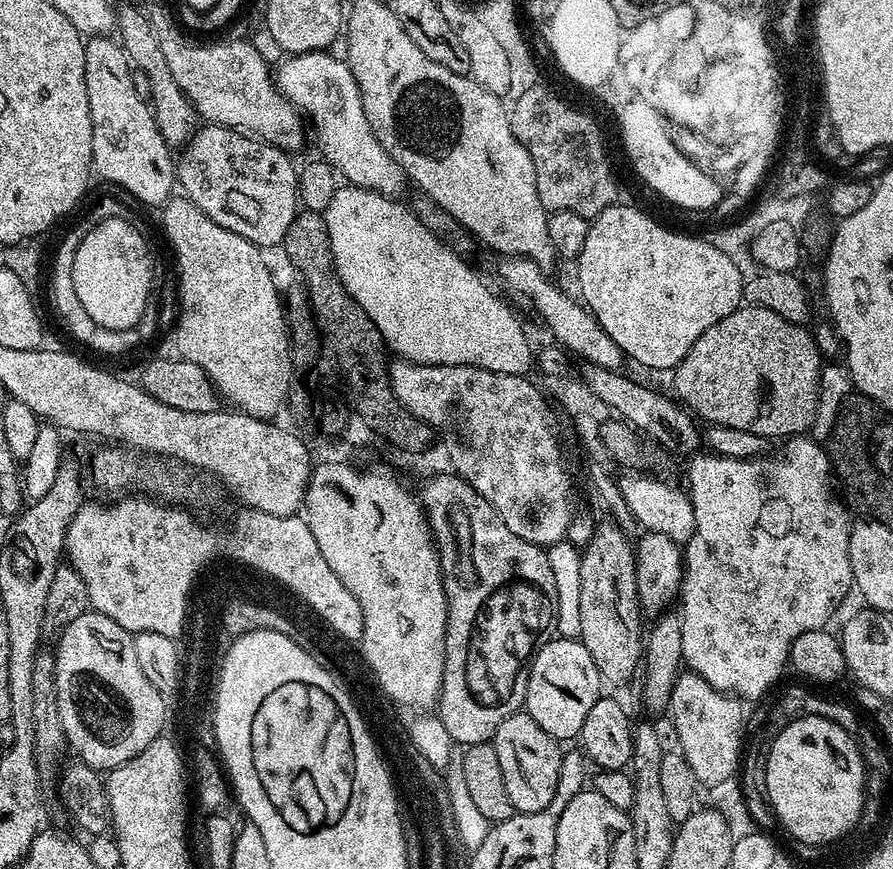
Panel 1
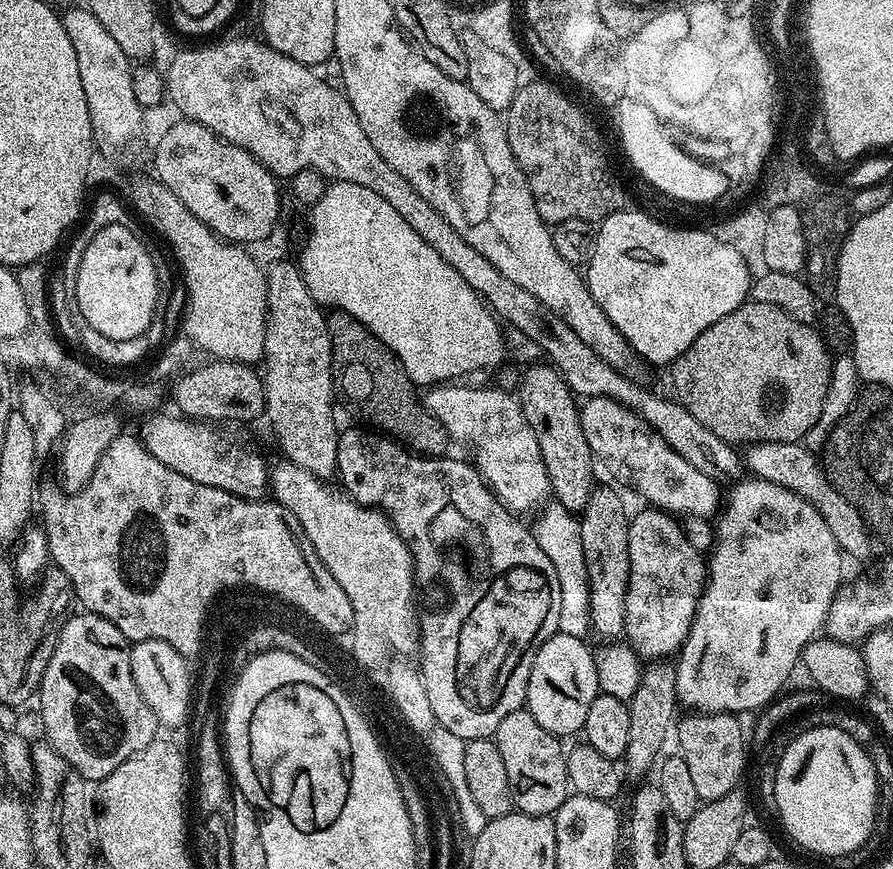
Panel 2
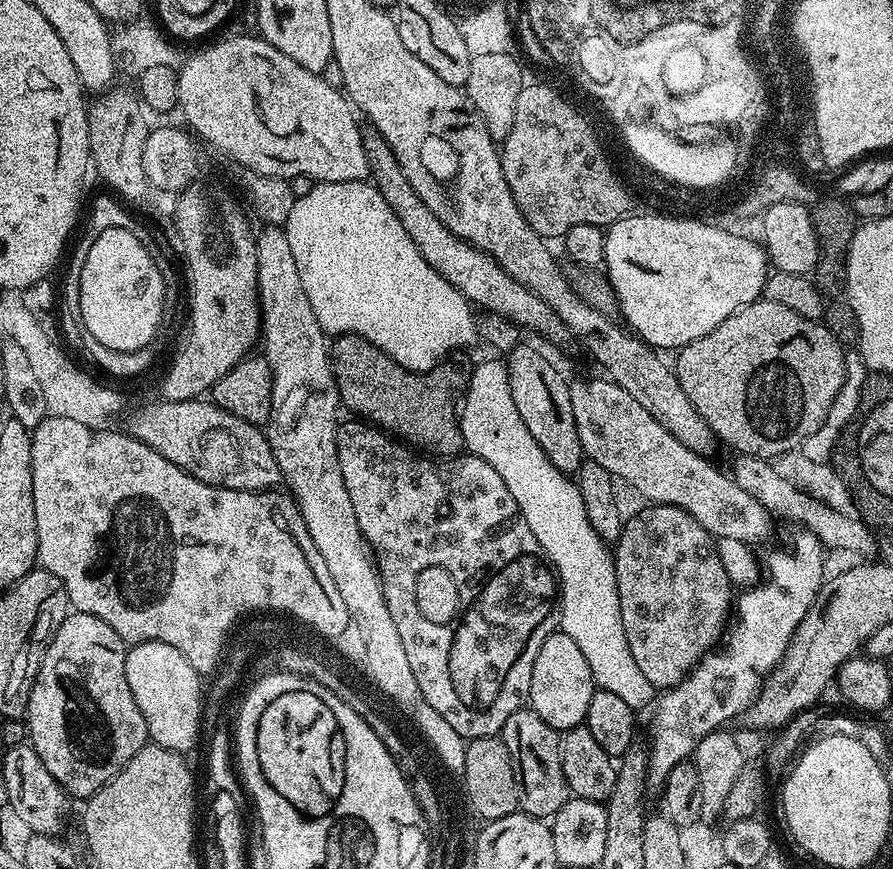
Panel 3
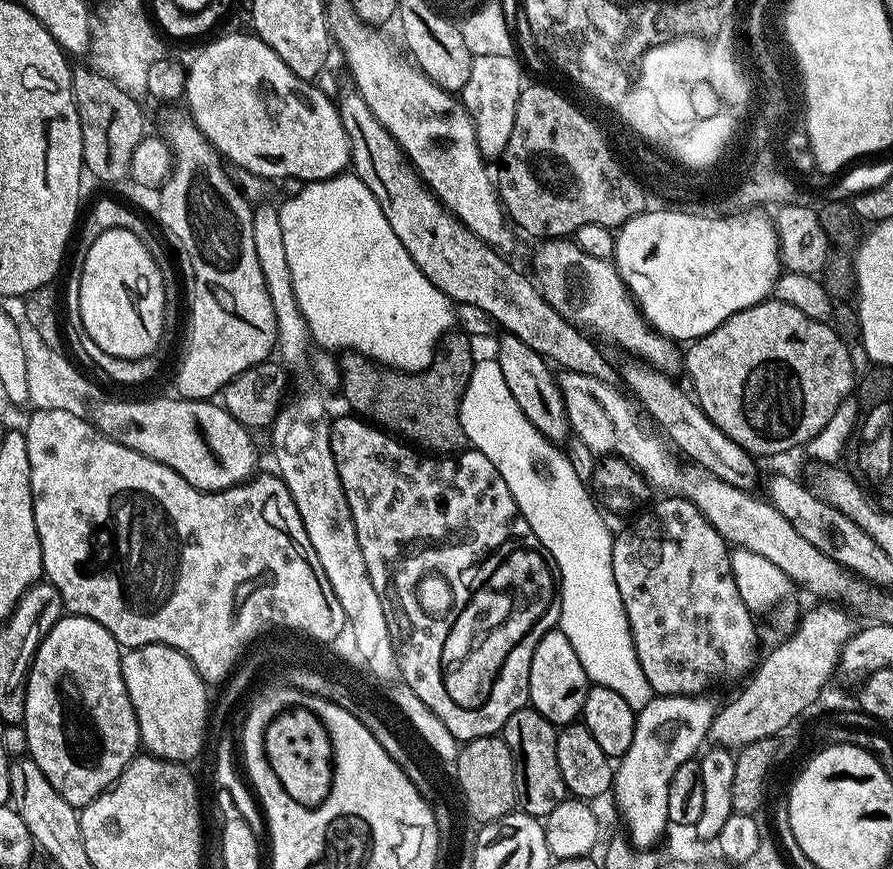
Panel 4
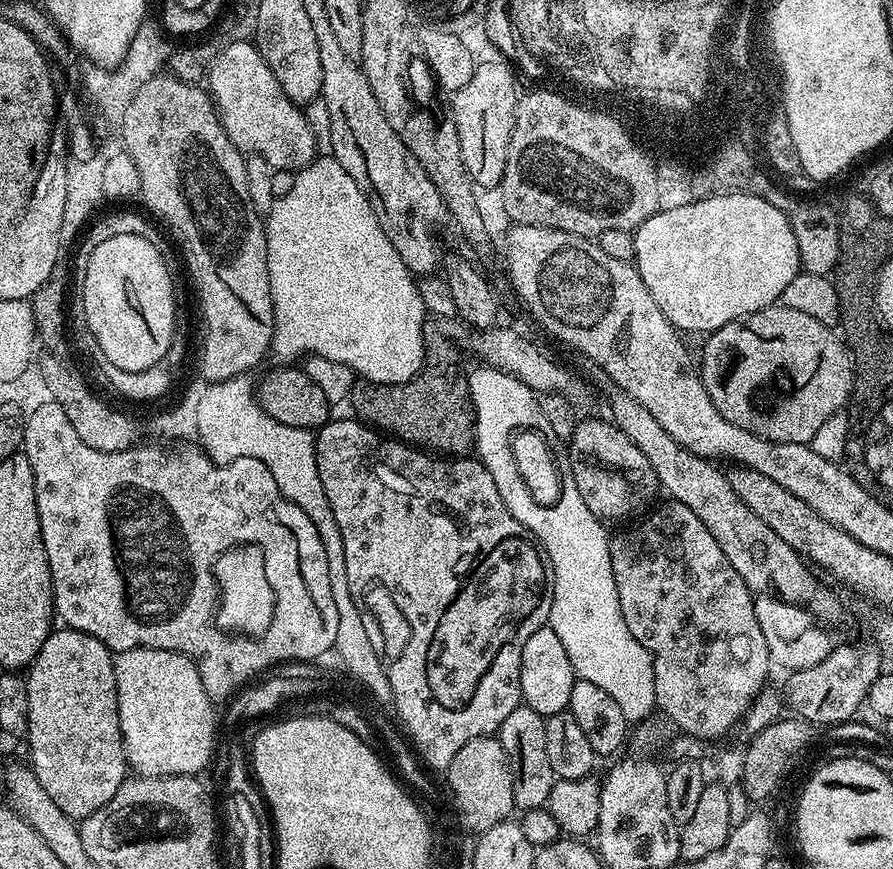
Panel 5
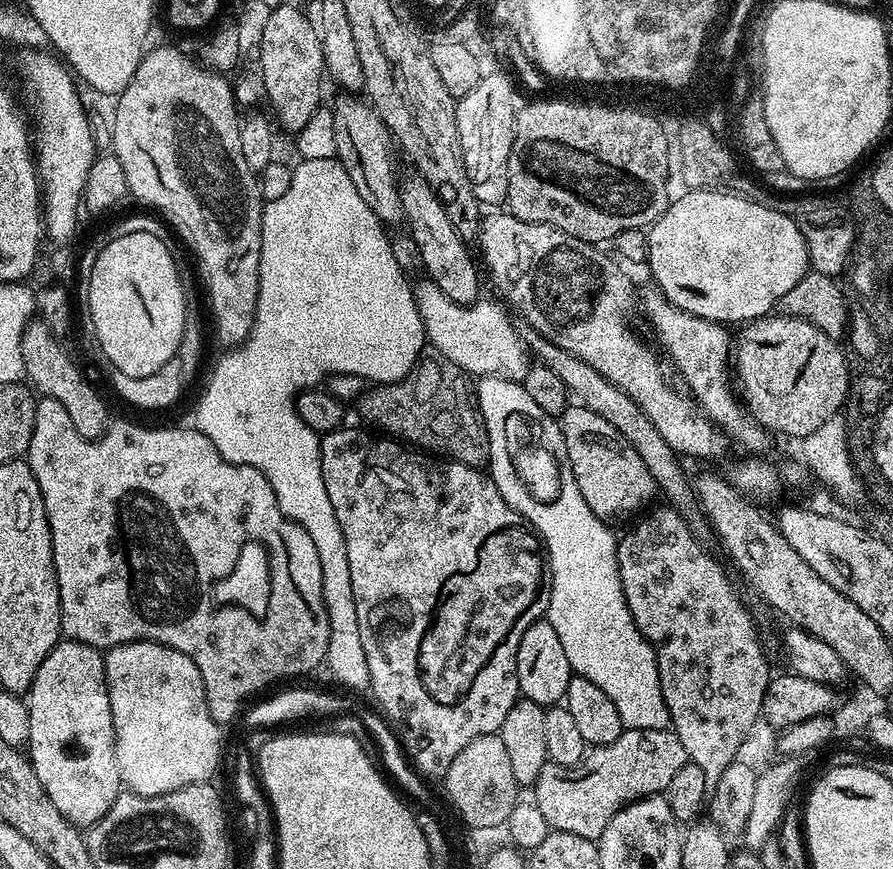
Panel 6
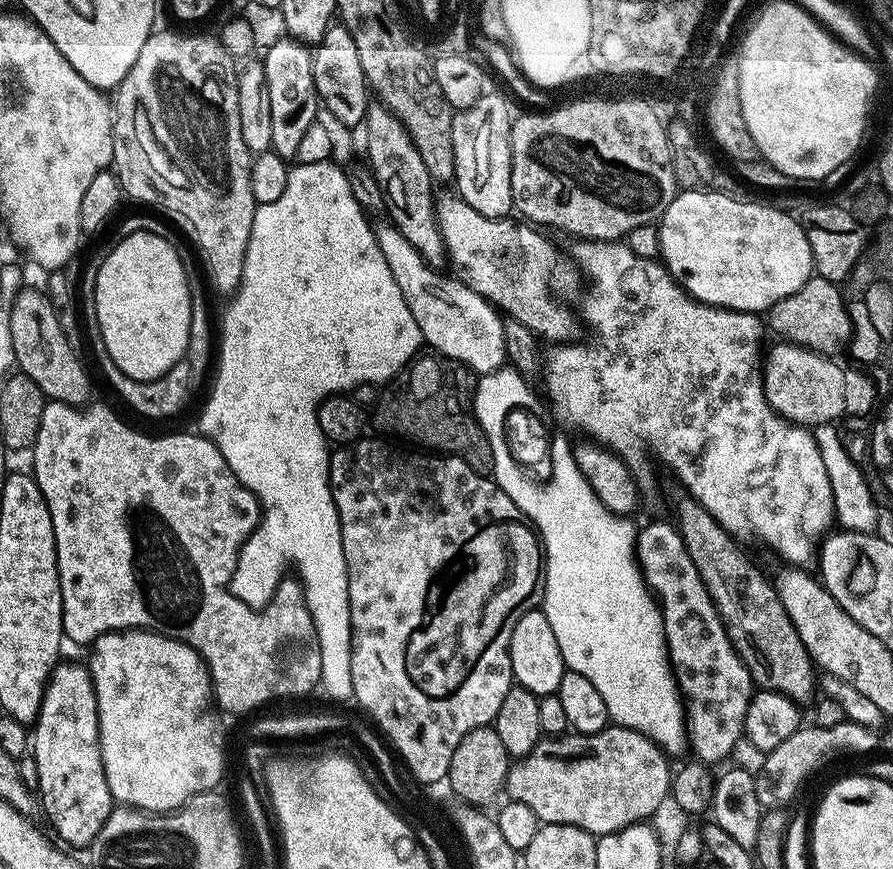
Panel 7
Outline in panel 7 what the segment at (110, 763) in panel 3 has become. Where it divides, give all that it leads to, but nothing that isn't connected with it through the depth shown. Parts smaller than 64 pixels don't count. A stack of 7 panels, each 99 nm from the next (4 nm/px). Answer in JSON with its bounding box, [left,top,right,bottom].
[30,663,114,849]

